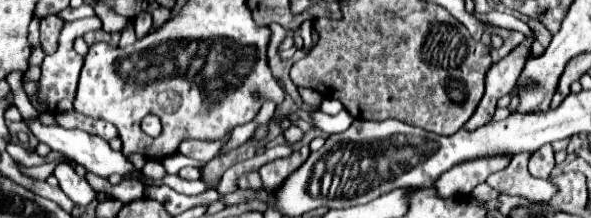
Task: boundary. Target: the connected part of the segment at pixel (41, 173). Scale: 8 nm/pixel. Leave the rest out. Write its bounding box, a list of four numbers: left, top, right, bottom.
[18,163,54,179]

